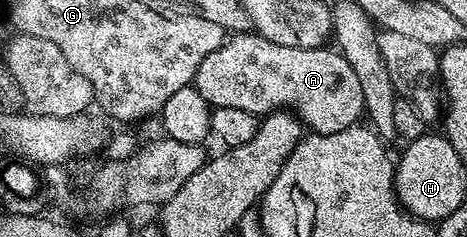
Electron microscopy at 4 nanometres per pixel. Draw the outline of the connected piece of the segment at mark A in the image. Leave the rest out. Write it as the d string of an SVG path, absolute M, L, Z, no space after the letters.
M275 43L267 48L269 48L269 80L257 80L259 84L251 84L249 100L241 100L242 110L256 116L264 116L275 110L288 108L300 119L301 125L314 134L343 132L362 121L365 113L363 88L359 85L351 64L347 64L340 50L336 48L304 50L303 48L283 47Z

